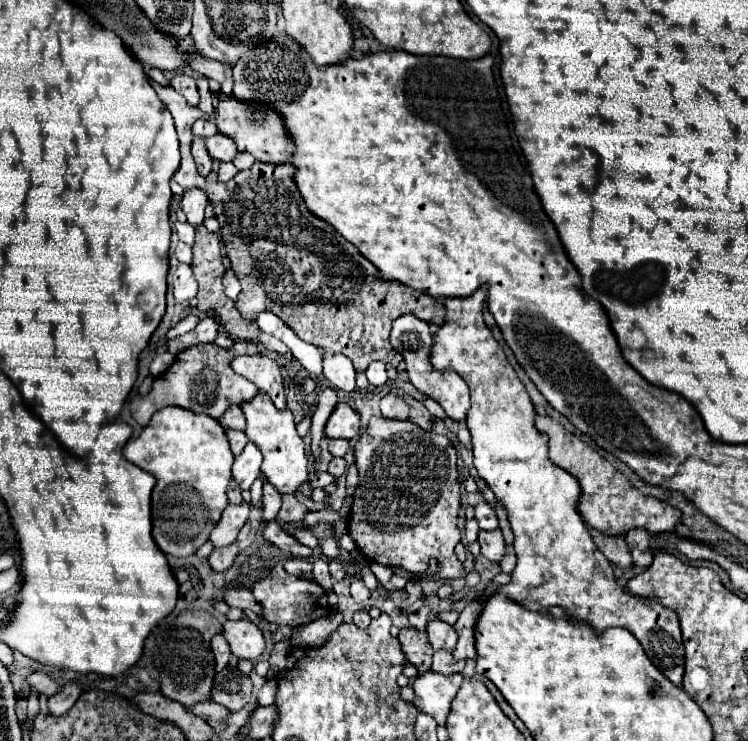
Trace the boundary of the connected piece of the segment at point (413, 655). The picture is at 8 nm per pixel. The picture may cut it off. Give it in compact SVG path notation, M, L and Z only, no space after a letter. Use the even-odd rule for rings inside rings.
M400 629L398 633L402 651L406 655L406 661L412 663L420 675L426 673L430 669L430 661L432 661L432 649L430 643L426 641L426 633L424 631L416 631L416 629Z

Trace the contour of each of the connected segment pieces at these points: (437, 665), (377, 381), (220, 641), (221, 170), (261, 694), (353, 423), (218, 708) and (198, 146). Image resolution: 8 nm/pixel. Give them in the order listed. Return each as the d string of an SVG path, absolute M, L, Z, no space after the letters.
M438 650L434 653L432 671L440 673L440 675L462 673L464 677L478 677L478 679L482 679L482 675L478 675L476 669L474 669L474 661L455 661L452 653L445 650Z
M380 361L370 363L370 367L368 367L368 381L370 381L372 387L382 387L382 385L386 385L386 381L388 381L386 365L380 363Z
M218 633L214 639L212 639L212 653L214 653L214 663L216 663L216 673L222 671L228 661L230 661L230 649L222 637L222 633Z
M220 163L220 167L218 167L218 181L228 183L236 173L238 173L238 169L232 163Z
M268 680L258 692L257 700L260 706L269 706L274 703L277 691L277 680Z
M338 403L324 427L324 435L330 439L352 439L360 431L358 413L346 403Z
M202 701L202 703L190 705L190 707L186 707L186 709L188 709L190 713L194 713L194 715L202 717L202 719L208 721L208 723L222 723L222 721L228 717L226 709L222 709L222 705L218 705L218 703L214 703L214 701Z
M198 137L194 139L194 143L192 143L192 155L194 155L194 163L198 167L198 173L202 177L206 177L212 171L212 159L210 159L206 147L204 147L204 139L198 139Z

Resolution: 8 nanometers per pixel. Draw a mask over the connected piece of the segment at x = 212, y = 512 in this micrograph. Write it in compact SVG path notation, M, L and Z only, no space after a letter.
M162 409L154 413L150 425L142 429L138 439L128 441L124 447L124 457L156 477L156 485L152 489L152 537L158 549L174 557L194 555L194 551L208 541L210 531L220 521L220 515L228 505L226 485L230 483L230 467L234 455L230 451L224 429L218 425L218 421L196 413L186 413L186 409Z

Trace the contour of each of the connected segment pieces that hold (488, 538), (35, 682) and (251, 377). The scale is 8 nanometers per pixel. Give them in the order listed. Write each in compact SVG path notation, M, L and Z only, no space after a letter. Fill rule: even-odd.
M492 529L492 531L480 531L478 533L478 543L482 547L482 555L488 557L490 561L500 561L504 557L506 545L502 539L502 531L500 529Z
M36 671L36 673L32 673L30 677L28 677L28 685L30 687L36 687L38 689L38 693L44 693L44 695L56 695L58 691L60 691L60 685L54 681L54 679L50 679L46 673L42 673L42 671Z
M268 355L234 357L234 361L230 363L230 367L238 375L246 377L248 381L252 381L258 387L258 391L264 391L278 409L286 407L280 367L276 365L276 361L272 357L268 357Z

